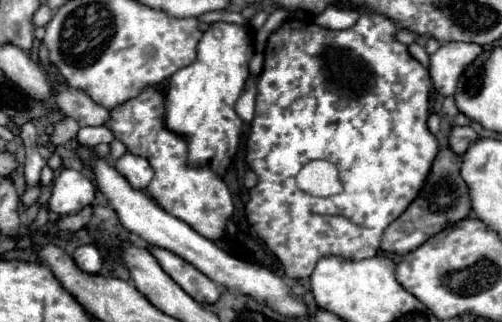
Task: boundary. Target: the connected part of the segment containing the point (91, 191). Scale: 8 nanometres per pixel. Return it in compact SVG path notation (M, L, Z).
M61 170L53 184L49 208L59 216L77 214L83 206L95 200L95 186L87 176L77 170Z

